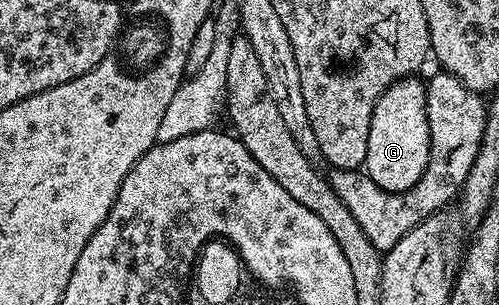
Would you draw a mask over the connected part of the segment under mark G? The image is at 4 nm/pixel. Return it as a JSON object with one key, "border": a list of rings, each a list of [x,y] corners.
{"border":[[[418,75],[393,82],[377,100],[369,126],[369,146],[363,168],[381,190],[404,192],[421,178],[431,153],[427,117],[427,85]]]}

